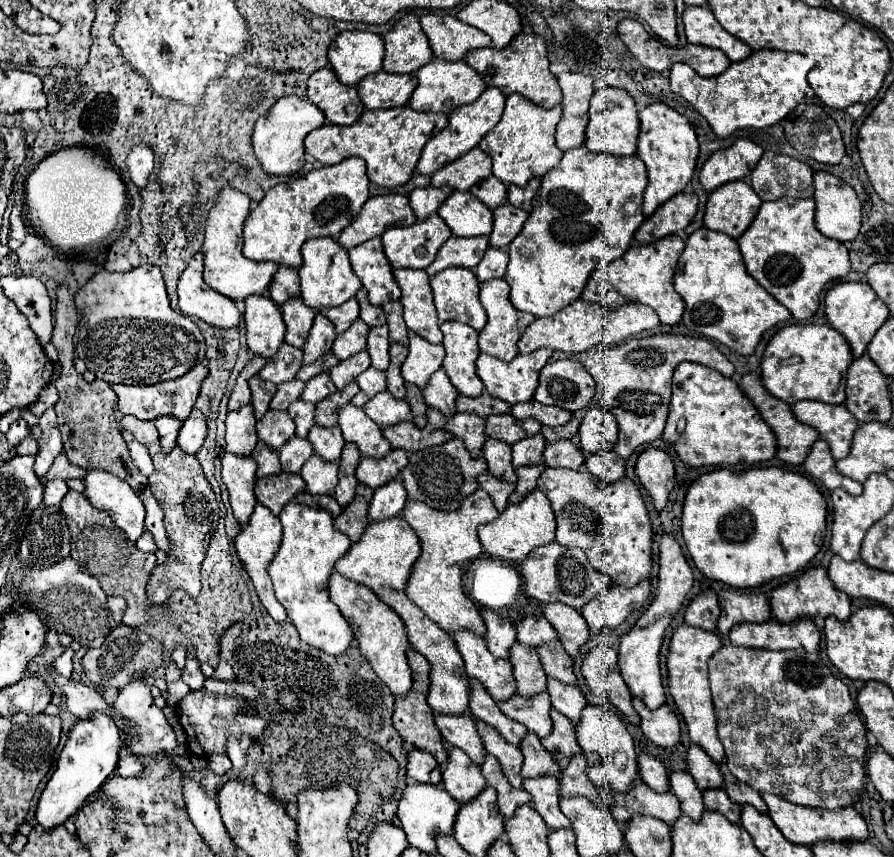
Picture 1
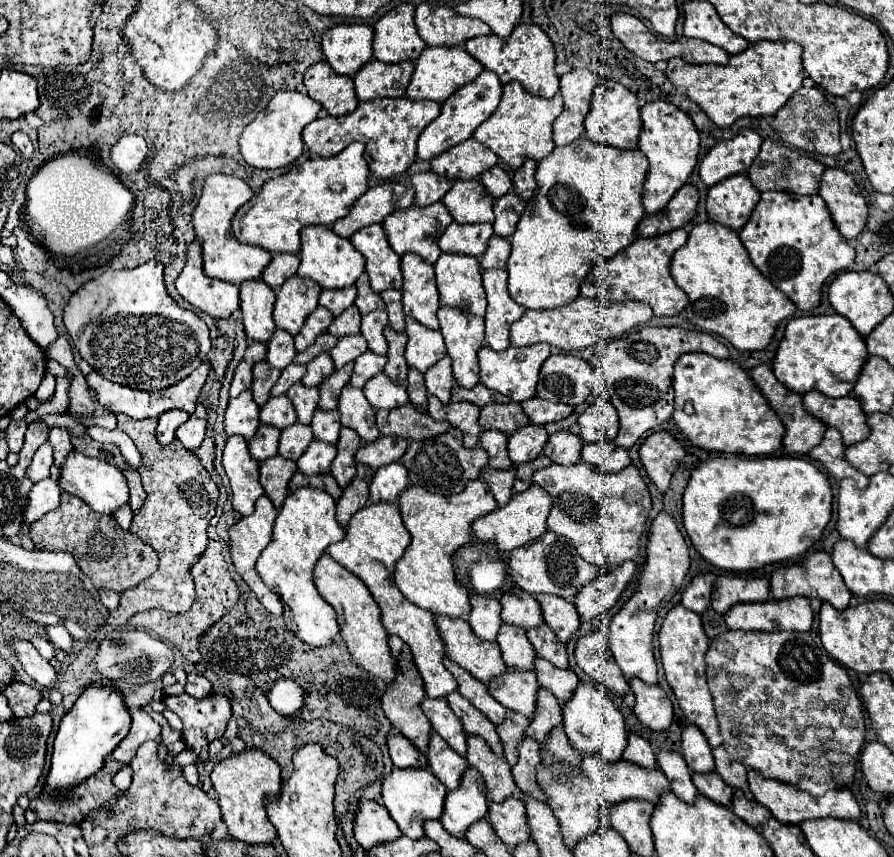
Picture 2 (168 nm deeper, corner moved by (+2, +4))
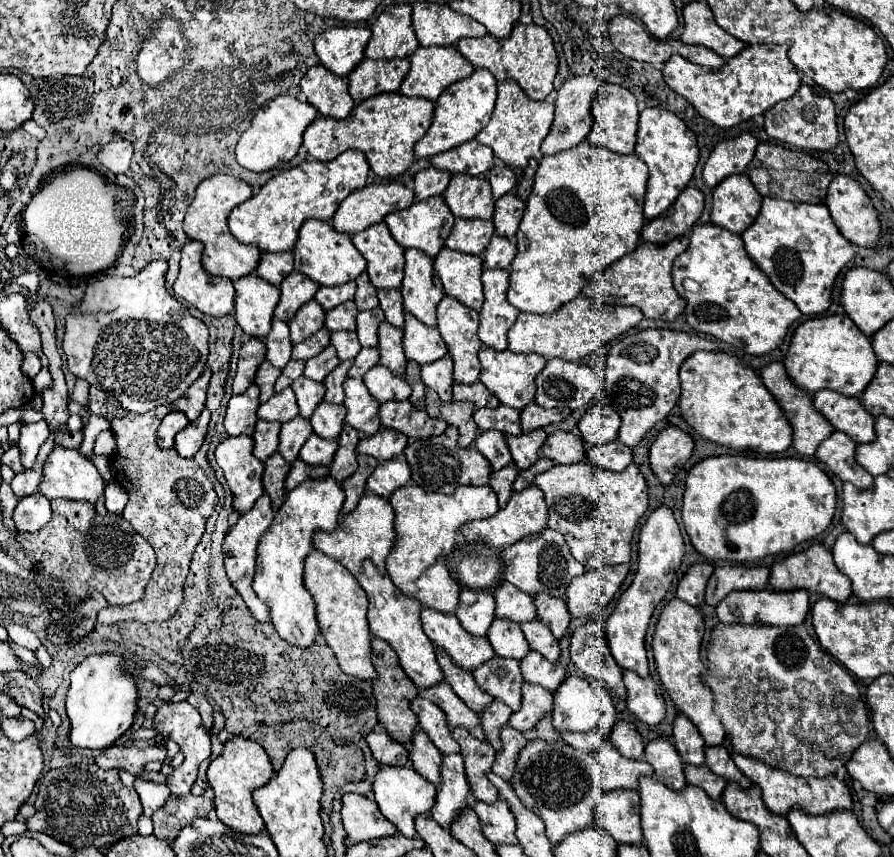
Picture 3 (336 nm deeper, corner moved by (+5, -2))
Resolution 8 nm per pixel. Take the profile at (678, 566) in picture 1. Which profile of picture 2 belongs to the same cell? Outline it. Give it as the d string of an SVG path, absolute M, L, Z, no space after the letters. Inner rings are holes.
M660 512L650 528L648 536L648 548L646 548L646 566L640 576L638 592L624 604L624 608L612 618L610 630L610 646L616 658L616 664L624 672L626 678L640 678L646 684L658 684L656 674L656 660L652 652L652 634L658 618L658 608L664 600L672 600L672 596L682 588L682 582L690 570L690 556L688 556L688 544L680 530L676 528L674 520Z

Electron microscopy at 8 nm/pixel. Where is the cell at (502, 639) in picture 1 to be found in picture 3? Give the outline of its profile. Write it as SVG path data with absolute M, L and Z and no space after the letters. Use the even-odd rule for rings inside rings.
M461 588L459 606L455 610L461 626L473 636L485 636L493 618L495 618L495 602L489 592L475 592L469 588Z

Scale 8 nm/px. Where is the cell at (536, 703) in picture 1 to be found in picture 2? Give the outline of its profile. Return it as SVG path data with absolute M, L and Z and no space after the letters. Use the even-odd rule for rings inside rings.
M506 670L506 674L502 674L500 678L496 678L488 684L488 690L508 710L520 712L530 720L534 718L536 696L540 690L540 684L538 684L534 672Z

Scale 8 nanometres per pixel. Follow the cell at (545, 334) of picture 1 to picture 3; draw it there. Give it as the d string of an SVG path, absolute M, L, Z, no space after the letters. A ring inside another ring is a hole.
M577 296L563 304L553 314L529 314L521 312L517 322L509 328L509 350L511 352L535 352L543 358L565 358L577 362L600 349L603 344L621 336L629 328L643 320L643 312L635 306L597 304L591 298Z

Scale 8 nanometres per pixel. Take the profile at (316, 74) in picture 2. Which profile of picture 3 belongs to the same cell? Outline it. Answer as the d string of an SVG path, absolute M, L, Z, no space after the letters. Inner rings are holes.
M321 64L307 70L305 78L301 80L301 92L307 96L307 102L329 118L347 118L355 108L347 86L347 78L335 76Z

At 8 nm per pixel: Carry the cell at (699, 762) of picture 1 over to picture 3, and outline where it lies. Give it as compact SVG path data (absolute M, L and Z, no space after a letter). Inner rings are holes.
M681 712L673 722L673 740L685 764L705 764L705 742L695 724L691 724L691 720L685 718L685 714Z

